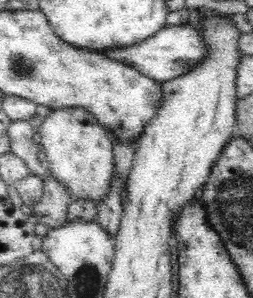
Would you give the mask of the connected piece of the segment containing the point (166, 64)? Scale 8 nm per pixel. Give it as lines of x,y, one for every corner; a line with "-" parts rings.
186,24
180,26
166,25
155,36
151,36
139,44
133,44
131,48
107,48
103,54
129,65
145,76
150,76
161,83
175,80
175,78
187,74
189,70
193,70
205,58
205,52
207,52
207,43
203,41
203,37
199,35
197,30

